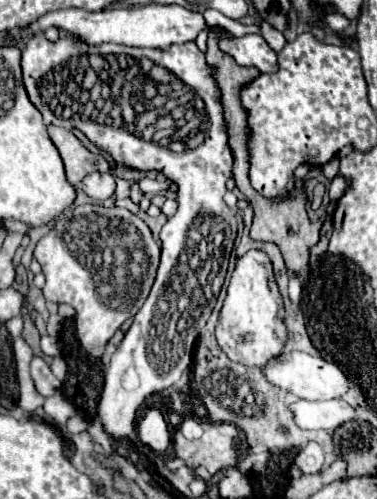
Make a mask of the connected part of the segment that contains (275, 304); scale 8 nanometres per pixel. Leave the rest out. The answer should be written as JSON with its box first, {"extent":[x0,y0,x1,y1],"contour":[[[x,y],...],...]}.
{"extent":[216,249,288,367],"contour":[[[252,249],[242,257],[238,257],[216,323],[216,339],[222,351],[232,361],[242,365],[262,367],[266,359],[274,359],[274,355],[282,353],[284,343],[288,339],[284,327],[284,307],[282,307],[282,295],[274,281],[272,263],[266,253]]]}

